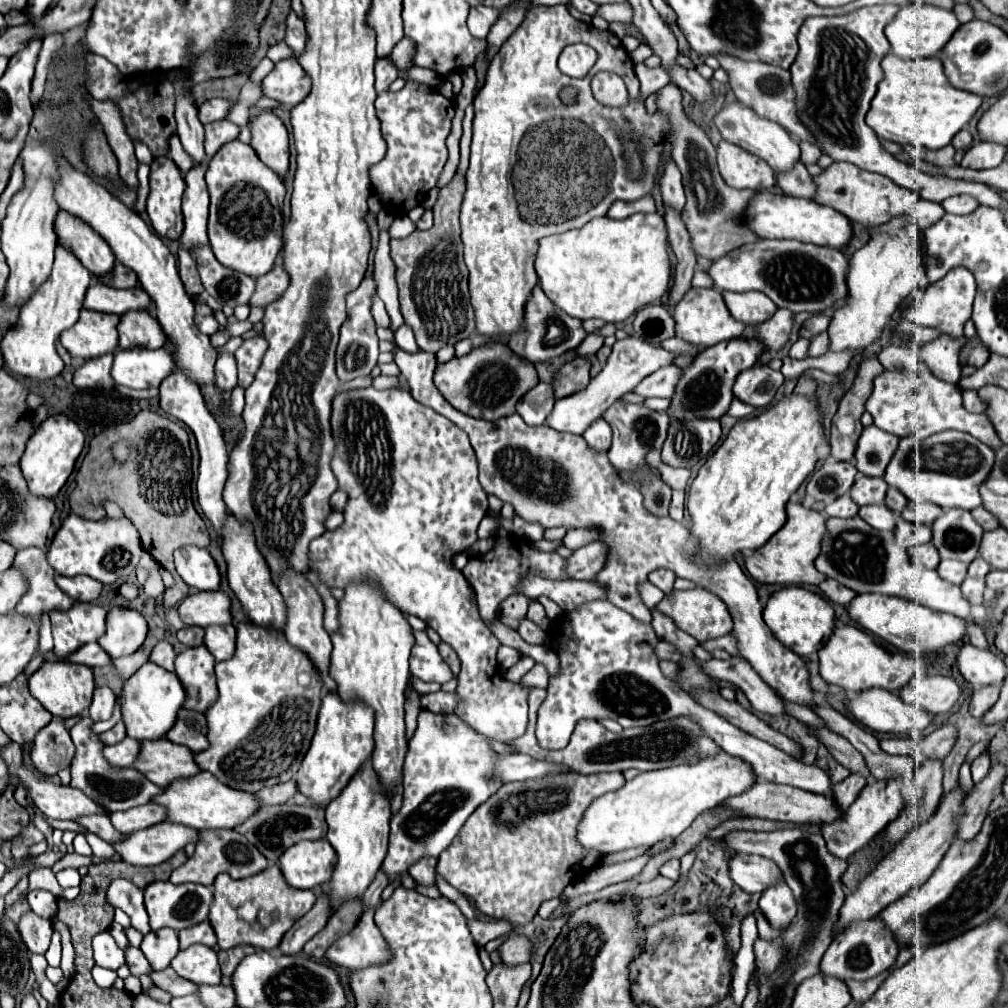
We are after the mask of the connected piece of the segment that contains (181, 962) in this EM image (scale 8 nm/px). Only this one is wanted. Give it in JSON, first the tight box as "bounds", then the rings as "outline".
{"bounds":[171,943,221,985],"outline":[[[201,943],[191,945],[189,949],[179,951],[171,961],[171,967],[183,979],[189,979],[199,985],[217,985],[221,983],[221,971],[217,963],[217,953]]]}

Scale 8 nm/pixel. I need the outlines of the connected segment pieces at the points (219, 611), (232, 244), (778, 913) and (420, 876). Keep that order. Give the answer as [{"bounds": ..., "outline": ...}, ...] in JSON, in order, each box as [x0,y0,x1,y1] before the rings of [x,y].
[{"bounds":[179,591,231,625],"outline":[[[199,591],[183,599],[179,617],[185,625],[227,625],[231,623],[231,599],[223,591]]]},{"bounds":[205,139,285,279],"outline":[[[235,139],[213,155],[205,179],[211,195],[209,243],[217,261],[253,279],[271,271],[275,257],[283,247],[281,207],[285,185],[281,177],[265,167],[251,145]]]},{"bounds":[759,881,797,931],"outline":[[[785,881],[763,891],[759,909],[763,911],[763,915],[767,917],[771,927],[775,927],[777,931],[783,931],[785,927],[789,927],[789,923],[793,921],[793,917],[797,913],[795,899]]]},{"bounds":[411,859,437,885],"outline":[[[419,859],[419,863],[415,863],[415,867],[411,867],[411,877],[419,883],[419,885],[435,885],[435,865],[437,859]]]}]

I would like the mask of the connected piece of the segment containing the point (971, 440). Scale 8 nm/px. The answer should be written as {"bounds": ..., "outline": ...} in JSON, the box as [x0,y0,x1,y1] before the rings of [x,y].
{"bounds":[883,431,995,511],"outline":[[[941,431],[919,441],[911,451],[909,451],[909,437],[901,439],[895,455],[891,457],[891,463],[887,465],[883,479],[891,487],[899,489],[909,501],[911,491],[915,491],[925,501],[935,503],[943,509],[959,507],[969,511],[981,505],[979,485],[991,473],[993,461],[995,461],[993,449],[975,439],[973,435],[959,431]]]}

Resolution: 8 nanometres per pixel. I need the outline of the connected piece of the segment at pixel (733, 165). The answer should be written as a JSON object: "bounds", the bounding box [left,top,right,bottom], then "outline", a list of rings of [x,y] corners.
{"bounds":[717,139,775,189],"outline":[[[723,139],[717,145],[717,163],[729,187],[769,189],[775,185],[775,171],[767,163]]]}

